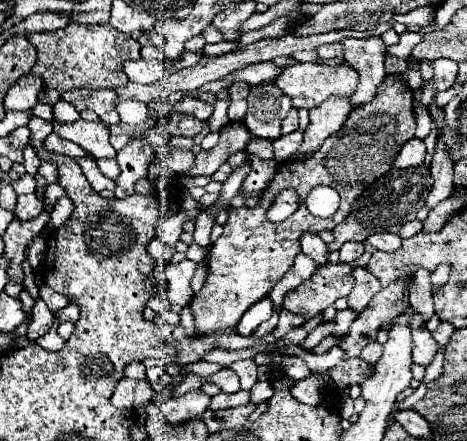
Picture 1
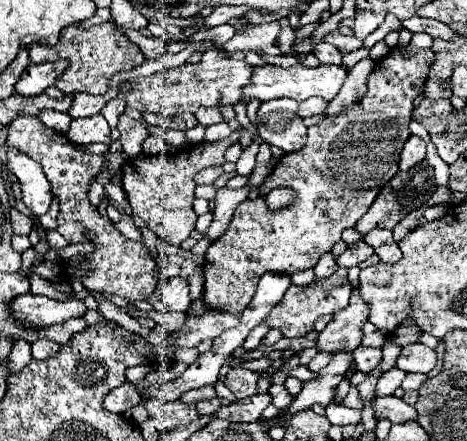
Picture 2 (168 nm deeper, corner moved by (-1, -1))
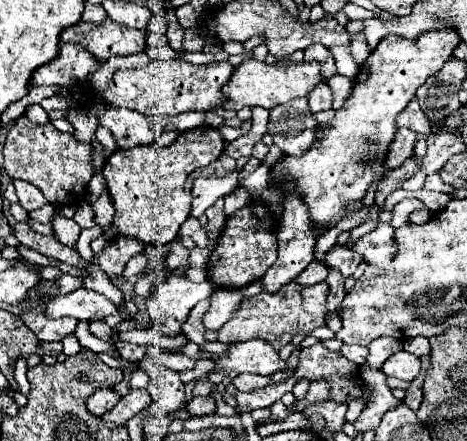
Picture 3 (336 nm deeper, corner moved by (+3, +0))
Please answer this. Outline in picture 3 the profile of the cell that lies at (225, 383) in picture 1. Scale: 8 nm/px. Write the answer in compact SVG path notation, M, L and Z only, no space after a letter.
M240 374L232 380L232 386L238 388L238 392L248 392L256 388L264 388L270 384L270 376L256 376L256 374Z

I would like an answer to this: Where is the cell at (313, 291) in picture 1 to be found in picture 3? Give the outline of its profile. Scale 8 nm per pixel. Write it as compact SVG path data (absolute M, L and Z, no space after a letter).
M290 282L278 292L260 292L258 296L242 298L240 308L234 312L230 322L218 330L218 342L244 342L252 338L262 338L270 342L276 350L288 344L288 338L294 334L310 334L312 330L324 326L326 318L326 282L314 286L298 286Z

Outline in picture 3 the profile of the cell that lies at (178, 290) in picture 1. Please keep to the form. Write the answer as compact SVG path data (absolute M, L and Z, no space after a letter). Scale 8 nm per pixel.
M168 276L156 292L148 298L148 314L154 330L162 336L182 334L182 324L188 318L188 312L196 302L212 294L208 282L194 284L182 276Z

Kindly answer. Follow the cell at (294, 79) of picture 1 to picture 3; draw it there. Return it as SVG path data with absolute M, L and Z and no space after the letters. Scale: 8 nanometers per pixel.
M244 60L240 66L234 68L228 84L222 86L222 108L224 110L242 110L244 106L262 106L274 108L278 104L288 102L296 96L308 96L314 86L322 82L318 78L318 64L316 62L288 62L288 64L266 64L260 60Z

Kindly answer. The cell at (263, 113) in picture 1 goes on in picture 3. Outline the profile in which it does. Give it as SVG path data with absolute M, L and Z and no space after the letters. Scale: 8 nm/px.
M294 98L270 110L268 134L288 156L302 156L318 140L318 122L310 112L308 98Z

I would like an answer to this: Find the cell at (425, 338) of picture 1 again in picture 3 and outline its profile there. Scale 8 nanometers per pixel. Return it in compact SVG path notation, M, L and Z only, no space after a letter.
M402 350L402 352L396 352L392 354L384 364L382 364L382 372L388 374L388 376L394 376L394 378L400 378L400 380L408 380L412 382L416 378L420 370L420 358Z

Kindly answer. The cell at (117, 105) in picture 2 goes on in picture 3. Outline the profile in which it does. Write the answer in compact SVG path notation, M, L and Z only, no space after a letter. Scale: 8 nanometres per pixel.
M98 126L98 132L96 132L96 140L104 146L104 150L108 150L108 152L114 152L118 146L116 146L116 142L114 142L114 138L112 138L112 134L106 130L106 128L102 128L102 126Z

